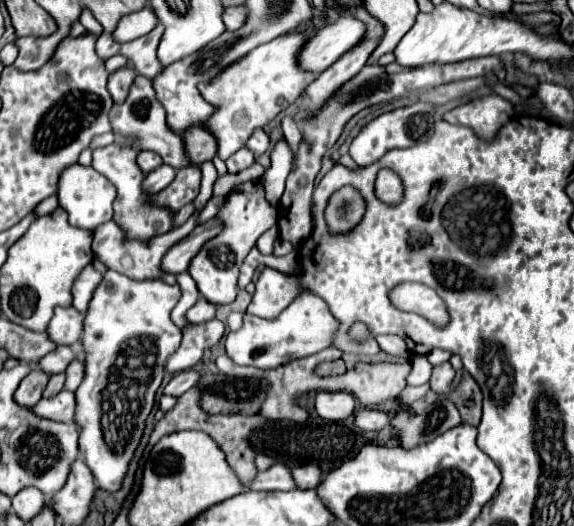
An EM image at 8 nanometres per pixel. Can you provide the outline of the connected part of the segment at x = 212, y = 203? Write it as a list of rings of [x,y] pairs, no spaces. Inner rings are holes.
[[[225,196],[212,197],[199,215],[199,225],[202,225],[208,220],[214,218],[214,216],[218,213],[218,210],[222,208],[224,200]]]

